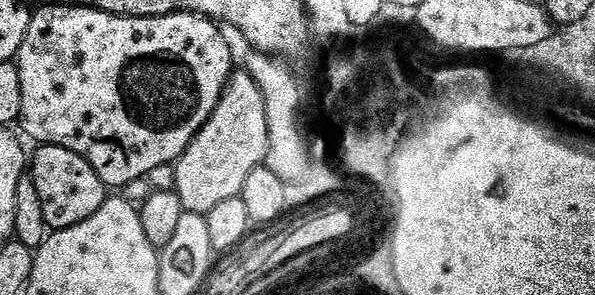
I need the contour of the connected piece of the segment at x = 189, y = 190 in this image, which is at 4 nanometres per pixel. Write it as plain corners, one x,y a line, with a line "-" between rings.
247,71
233,72
214,114
175,162
174,192
187,213
207,216
223,200
240,196
250,171
265,164
268,155
268,128
262,91

